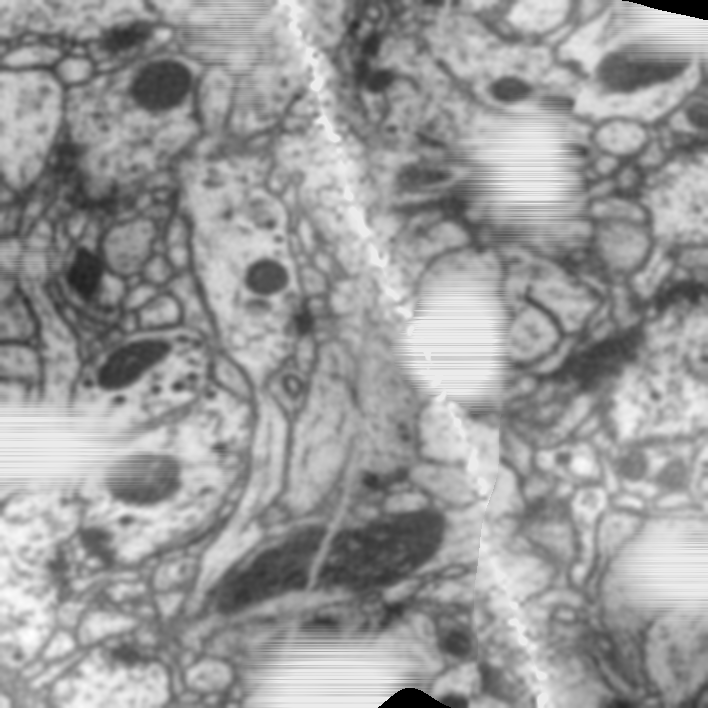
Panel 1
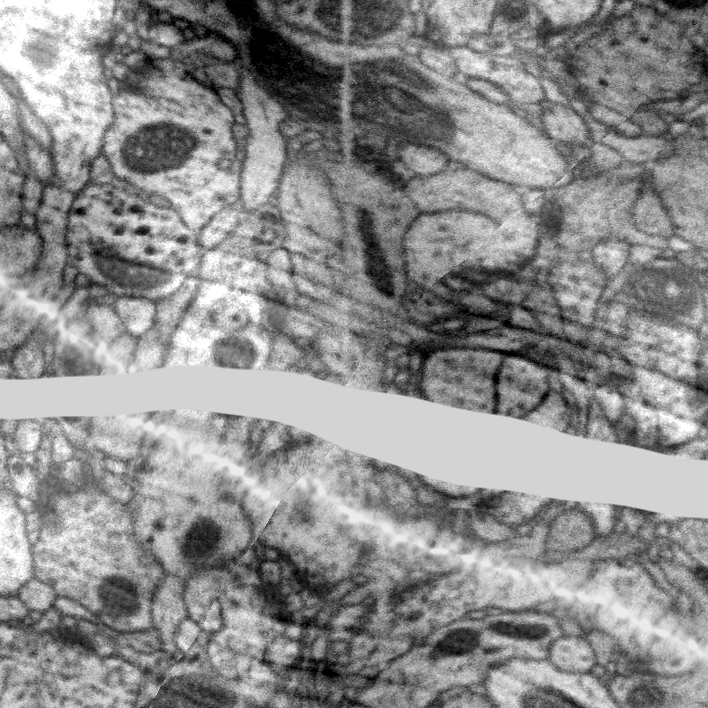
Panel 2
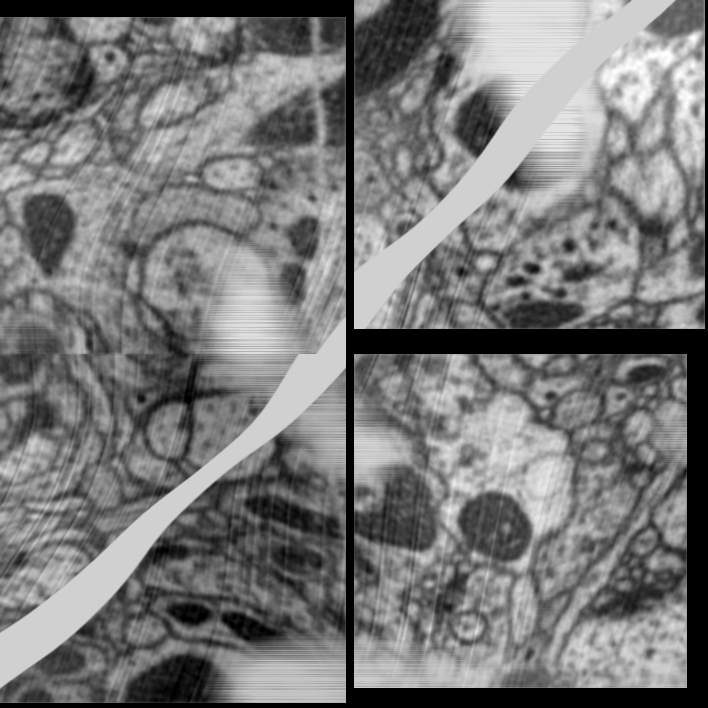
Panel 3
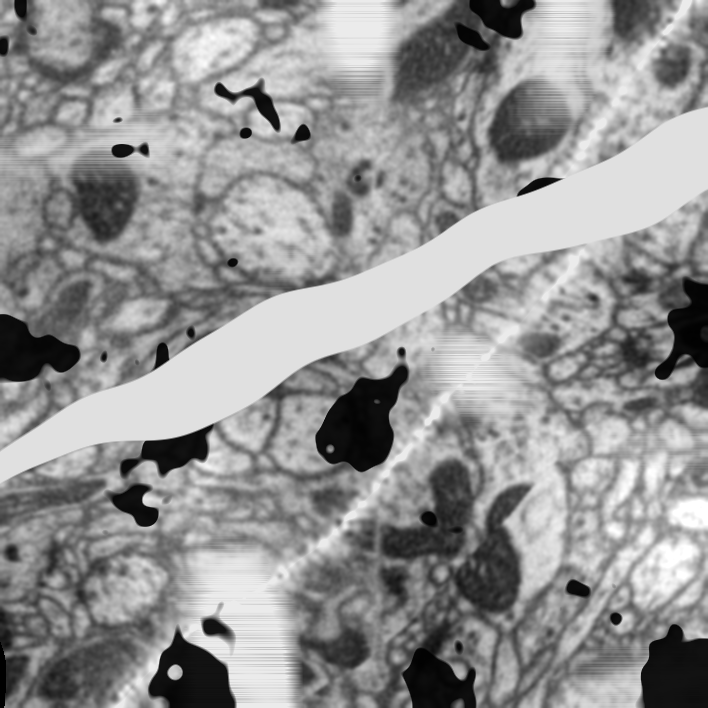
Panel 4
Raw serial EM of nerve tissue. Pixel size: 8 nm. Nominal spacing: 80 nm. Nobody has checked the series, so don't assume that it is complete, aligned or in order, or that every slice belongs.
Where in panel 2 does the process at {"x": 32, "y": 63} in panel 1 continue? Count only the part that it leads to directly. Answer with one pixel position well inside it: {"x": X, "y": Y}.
{"x": 3, "y": 609}

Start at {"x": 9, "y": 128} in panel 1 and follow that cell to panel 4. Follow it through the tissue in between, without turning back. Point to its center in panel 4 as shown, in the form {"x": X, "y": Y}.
{"x": 668, "y": 568}

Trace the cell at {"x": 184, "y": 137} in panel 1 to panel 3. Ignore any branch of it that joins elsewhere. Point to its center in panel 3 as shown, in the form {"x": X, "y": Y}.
{"x": 603, "y": 505}

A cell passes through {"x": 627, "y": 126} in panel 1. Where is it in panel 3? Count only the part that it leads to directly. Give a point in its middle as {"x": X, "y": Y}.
{"x": 143, "y": 630}

